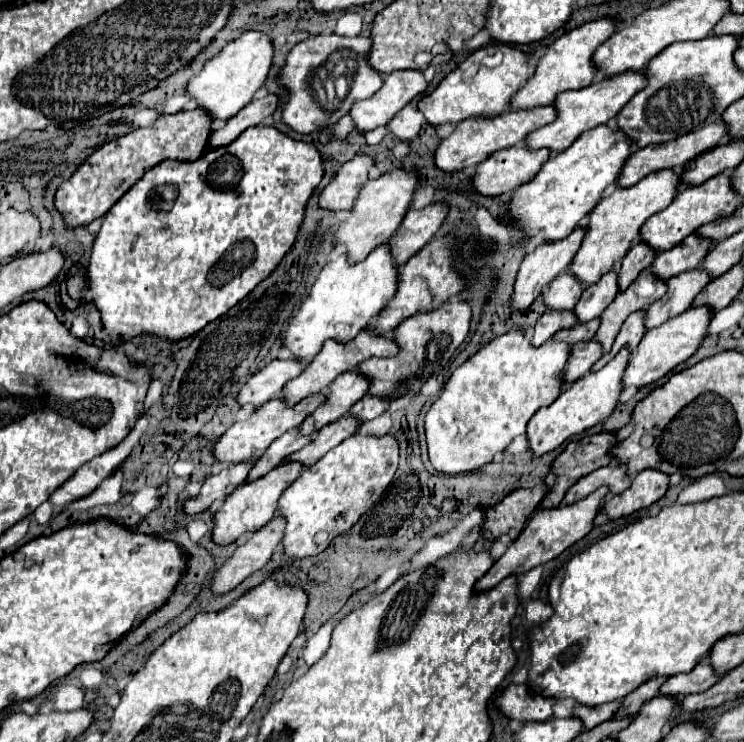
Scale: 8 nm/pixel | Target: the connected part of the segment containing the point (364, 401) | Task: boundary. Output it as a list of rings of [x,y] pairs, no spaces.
[[[364,396],[364,398],[360,398],[360,400],[348,410],[348,416],[356,418],[358,422],[368,422],[368,420],[380,416],[386,408],[388,408],[388,400],[386,400],[386,398]]]

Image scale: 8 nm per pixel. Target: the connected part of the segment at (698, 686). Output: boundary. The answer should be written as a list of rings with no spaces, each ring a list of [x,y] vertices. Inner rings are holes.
[[[700,662],[694,670],[686,674],[674,674],[660,686],[660,696],[686,696],[686,694],[698,694],[708,690],[720,680],[720,676],[714,674],[712,666],[708,662]]]

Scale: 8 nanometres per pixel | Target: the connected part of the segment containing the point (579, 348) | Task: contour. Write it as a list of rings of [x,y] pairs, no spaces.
[[[592,340],[592,342],[578,342],[576,346],[570,348],[570,358],[564,366],[564,384],[574,382],[582,378],[586,372],[590,372],[592,364],[600,360],[602,356],[602,346]]]

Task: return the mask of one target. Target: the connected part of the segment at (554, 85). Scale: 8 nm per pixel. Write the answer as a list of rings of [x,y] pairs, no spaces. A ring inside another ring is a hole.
[[[602,18],[602,20],[586,22],[586,24],[570,30],[570,32],[564,32],[560,38],[556,38],[548,46],[546,54],[538,60],[538,66],[536,66],[532,78],[528,78],[524,88],[520,88],[512,96],[510,110],[548,106],[548,104],[552,104],[556,94],[566,92],[566,90],[580,90],[580,88],[586,88],[588,84],[592,84],[592,80],[598,72],[592,66],[592,52],[596,50],[596,46],[600,46],[604,40],[608,40],[614,30],[616,30],[616,24],[608,18]]]

